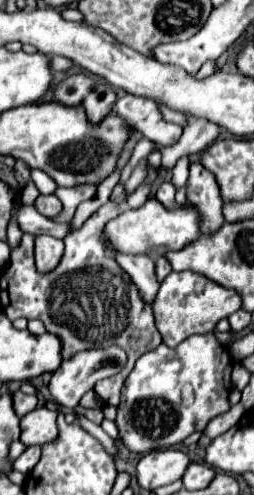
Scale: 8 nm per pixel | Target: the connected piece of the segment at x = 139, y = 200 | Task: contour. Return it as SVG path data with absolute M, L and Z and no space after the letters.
M141 186L139 190L135 190L131 196L129 196L129 202L127 202L127 206L129 208L139 208L139 206L143 206L145 204L145 200L149 198L149 186Z

